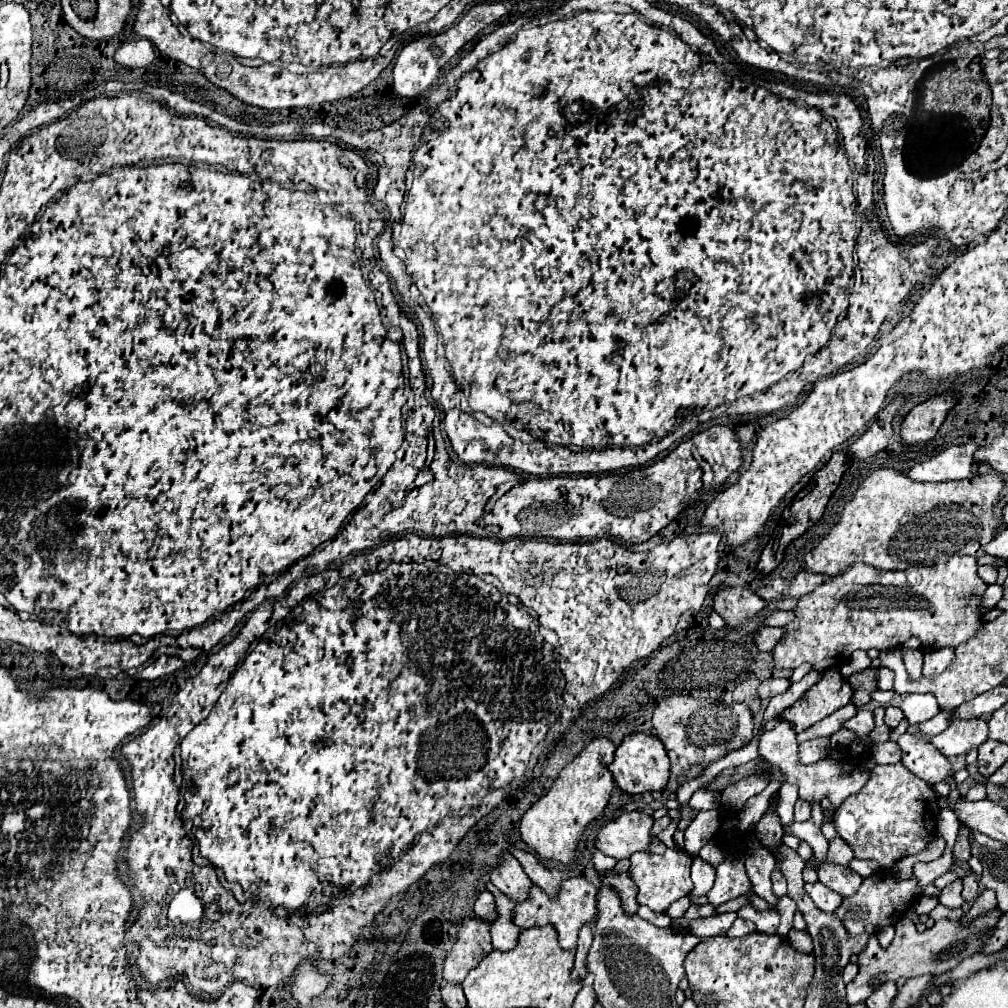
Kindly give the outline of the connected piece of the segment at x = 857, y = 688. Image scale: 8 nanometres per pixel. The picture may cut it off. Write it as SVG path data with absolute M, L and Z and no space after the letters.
M866 668L858 674L852 674L848 678L848 682L852 684L854 688L854 698L852 698L852 704L856 706L866 706L868 702L872 702L872 694L874 690L878 690L878 668Z

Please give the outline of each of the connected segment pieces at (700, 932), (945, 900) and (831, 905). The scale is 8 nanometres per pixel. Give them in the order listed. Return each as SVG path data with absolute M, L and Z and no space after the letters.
M724 912L718 916L710 916L710 918L696 918L690 922L688 930L698 938L708 938L708 936L728 932L728 928L734 920L736 920L736 912Z
M958 878L940 892L940 904L946 908L960 908L964 904L960 892L962 892L962 880Z
M816 882L816 884L804 884L804 888L806 888L808 896L812 898L812 902L820 910L824 910L824 912L836 912L838 904L842 902L842 898L834 890L830 890L828 886L824 886L820 882Z

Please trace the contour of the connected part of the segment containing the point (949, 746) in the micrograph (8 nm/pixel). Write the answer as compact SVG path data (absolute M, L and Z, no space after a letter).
M976 718L976 720L956 720L952 722L944 732L934 736L930 742L938 752L944 756L960 756L968 754L974 748L980 748L988 740L988 728L986 720Z

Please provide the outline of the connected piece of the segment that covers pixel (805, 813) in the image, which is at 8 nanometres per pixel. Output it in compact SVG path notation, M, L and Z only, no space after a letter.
M798 799L794 807L795 822L804 822L811 817L811 804L802 799Z

